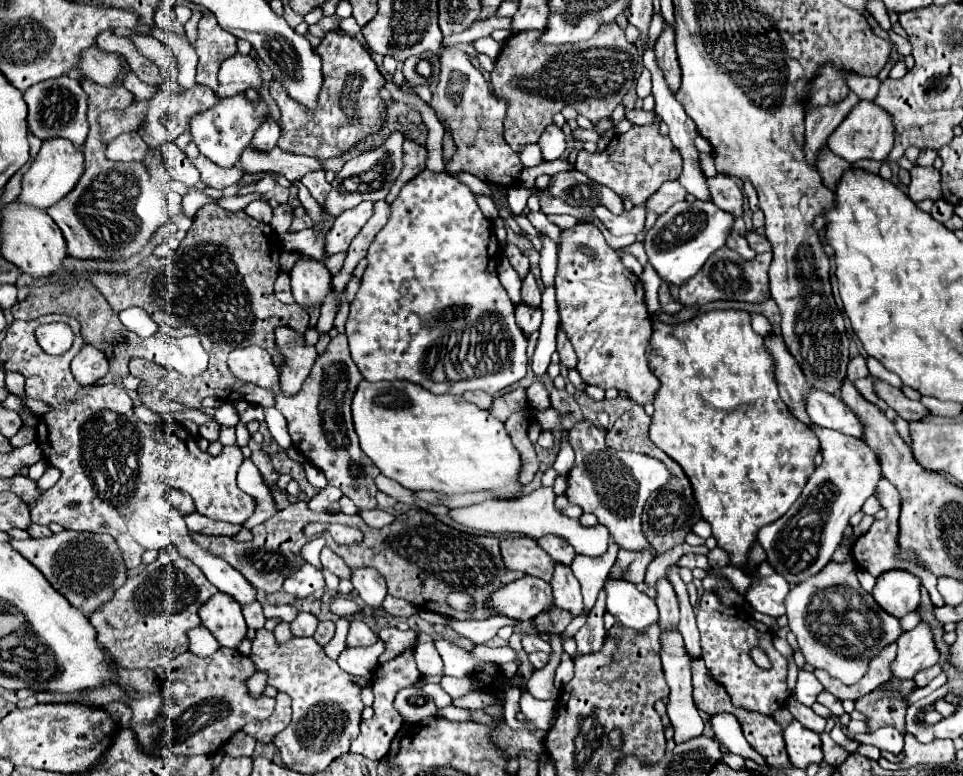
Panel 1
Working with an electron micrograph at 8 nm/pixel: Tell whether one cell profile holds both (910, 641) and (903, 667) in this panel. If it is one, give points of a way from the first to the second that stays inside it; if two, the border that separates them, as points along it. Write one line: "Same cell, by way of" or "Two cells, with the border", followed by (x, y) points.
Same cell, by way of (910, 654)

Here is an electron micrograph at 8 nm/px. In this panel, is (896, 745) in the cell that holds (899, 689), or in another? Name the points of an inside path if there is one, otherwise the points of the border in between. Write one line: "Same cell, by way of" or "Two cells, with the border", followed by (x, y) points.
Two cells, with the border (867, 733), (873, 733), (879, 730), (880, 728), (891, 726), (891, 728), (895, 728), (895, 730), (898, 730), (901, 734), (905, 734)

